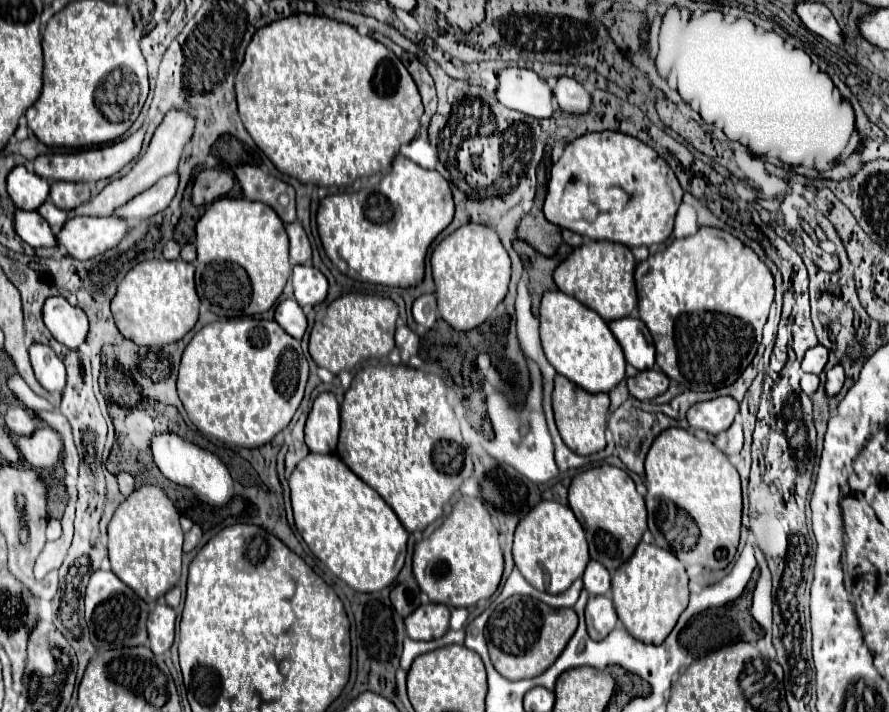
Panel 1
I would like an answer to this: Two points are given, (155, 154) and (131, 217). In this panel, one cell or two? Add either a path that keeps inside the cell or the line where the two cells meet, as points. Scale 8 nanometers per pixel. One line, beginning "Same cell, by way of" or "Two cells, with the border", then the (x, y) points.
Two cells, with the border (115, 214), (119, 208), (123, 208), (124, 205), (128, 204), (128, 201), (139, 196), (146, 189), (150, 189), (162, 177), (178, 170)

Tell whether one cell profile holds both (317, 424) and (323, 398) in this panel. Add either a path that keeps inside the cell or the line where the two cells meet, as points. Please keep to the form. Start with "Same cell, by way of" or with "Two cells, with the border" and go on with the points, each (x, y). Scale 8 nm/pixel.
Same cell, by way of (316, 411)

